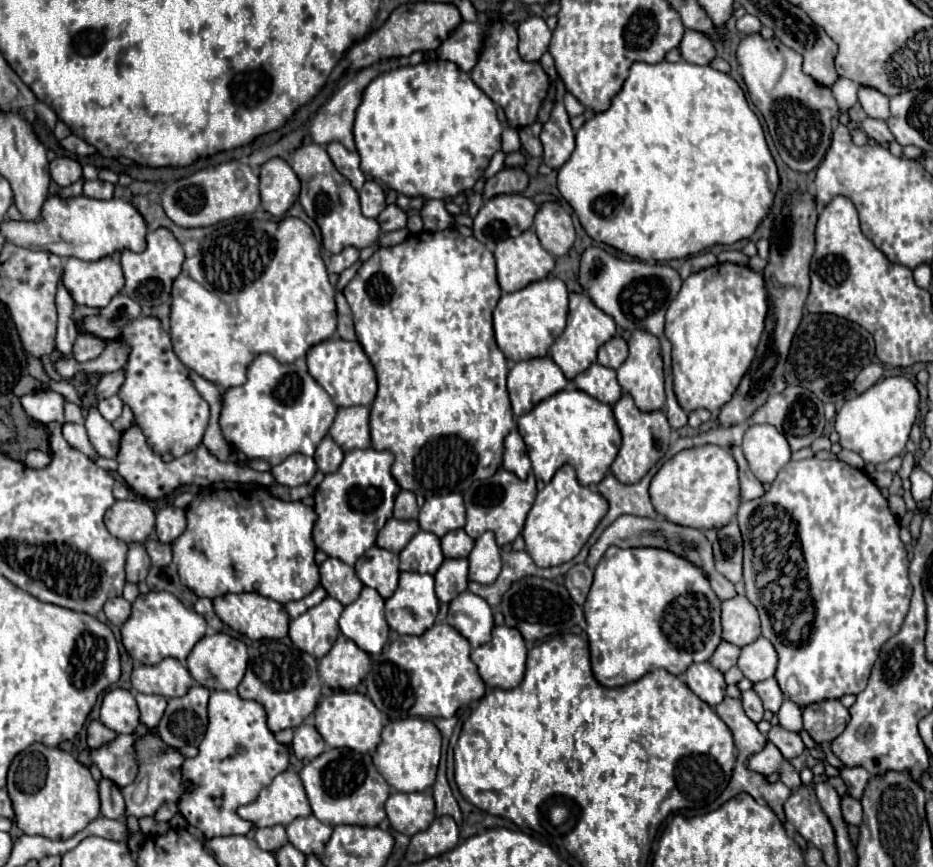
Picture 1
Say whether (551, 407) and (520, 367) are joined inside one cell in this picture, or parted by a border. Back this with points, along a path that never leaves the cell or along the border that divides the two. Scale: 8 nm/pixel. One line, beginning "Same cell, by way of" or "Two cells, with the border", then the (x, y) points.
Two cells, with the border (516, 418), (521, 416), (521, 413), (529, 412), (533, 405), (545, 400), (545, 397), (553, 396), (553, 393), (565, 390), (570, 386)

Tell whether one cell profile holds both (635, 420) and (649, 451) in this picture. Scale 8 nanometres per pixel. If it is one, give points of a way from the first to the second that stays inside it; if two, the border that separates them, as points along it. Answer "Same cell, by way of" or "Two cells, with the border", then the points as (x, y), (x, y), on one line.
Same cell, by way of (645, 436)

